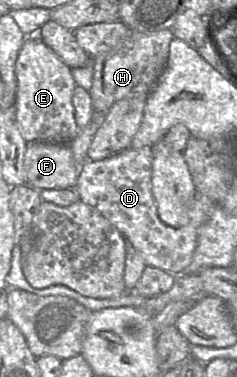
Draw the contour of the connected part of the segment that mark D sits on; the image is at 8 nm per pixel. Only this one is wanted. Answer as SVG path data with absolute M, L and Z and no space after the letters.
M153 147L128 148L120 153L98 161L85 161L75 192L79 199L95 208L125 238L144 259L153 266L180 275L190 265L196 247L197 230L210 217L215 203L197 192L189 211L189 222L174 228L163 223L157 212L152 194Z

